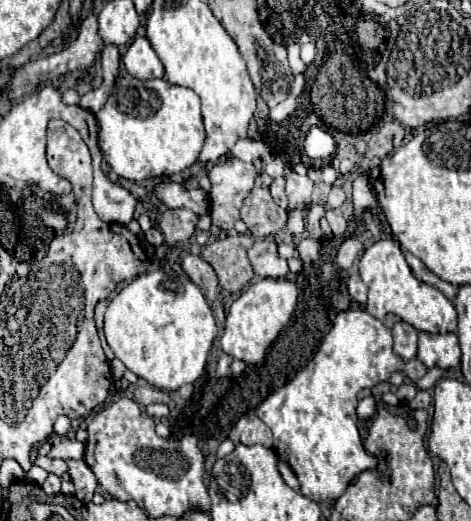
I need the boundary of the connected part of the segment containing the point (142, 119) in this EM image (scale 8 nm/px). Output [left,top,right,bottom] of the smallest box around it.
[96,74,204,180]

